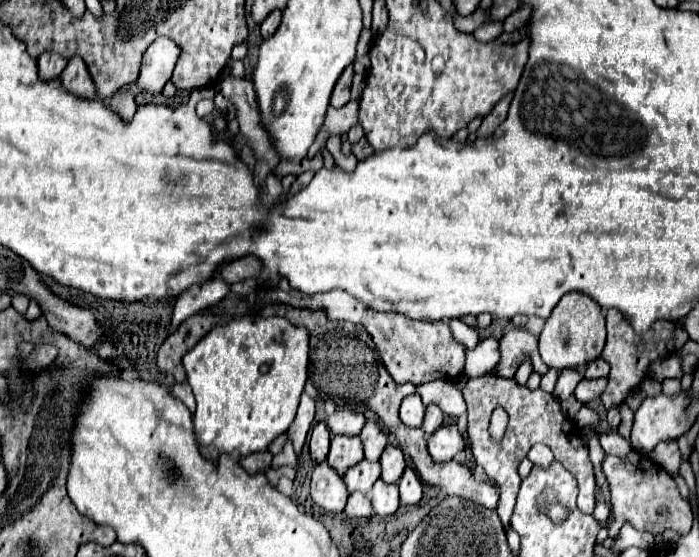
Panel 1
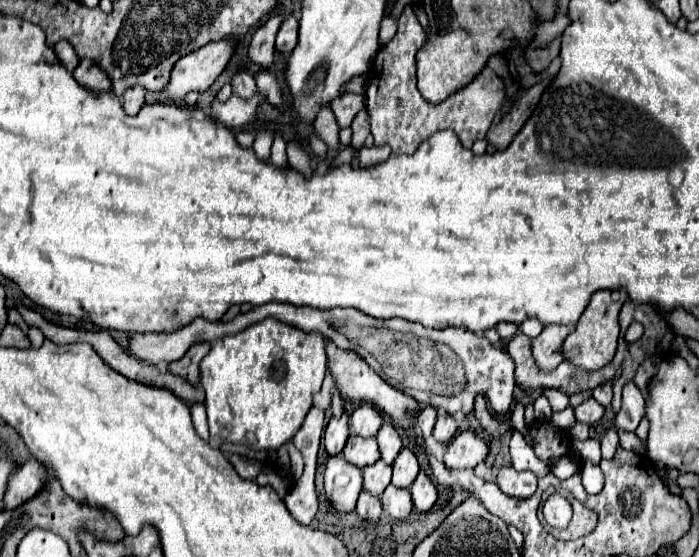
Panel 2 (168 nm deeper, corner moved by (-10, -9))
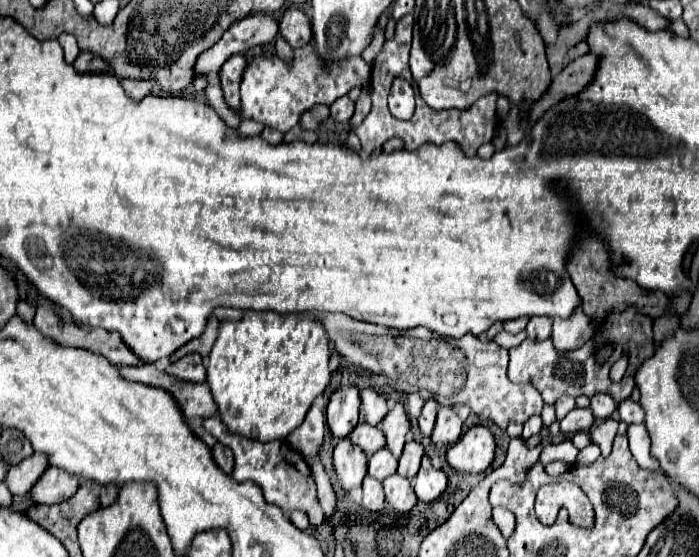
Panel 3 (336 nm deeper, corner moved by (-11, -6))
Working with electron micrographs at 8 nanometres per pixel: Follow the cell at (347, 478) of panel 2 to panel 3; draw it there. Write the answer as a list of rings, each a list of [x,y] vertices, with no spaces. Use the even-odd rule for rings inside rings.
[[[348,437],[340,439],[334,449],[334,471],[346,491],[362,485],[362,479],[366,477],[366,463],[368,459],[360,447],[352,445]]]

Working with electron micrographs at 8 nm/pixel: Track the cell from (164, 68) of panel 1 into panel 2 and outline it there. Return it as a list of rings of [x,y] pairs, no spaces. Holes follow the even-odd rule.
[[[219,40],[219,42],[209,42],[187,56],[181,56],[175,62],[175,68],[171,72],[171,80],[167,82],[167,96],[171,100],[181,100],[189,90],[205,92],[217,76],[225,70],[227,62],[233,56],[235,44],[231,40]]]

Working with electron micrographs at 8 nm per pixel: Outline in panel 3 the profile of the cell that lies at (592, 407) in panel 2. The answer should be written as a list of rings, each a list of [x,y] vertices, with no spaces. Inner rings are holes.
[[[572,409],[562,421],[560,421],[560,433],[568,435],[580,429],[590,429],[594,425],[594,417],[590,409]]]

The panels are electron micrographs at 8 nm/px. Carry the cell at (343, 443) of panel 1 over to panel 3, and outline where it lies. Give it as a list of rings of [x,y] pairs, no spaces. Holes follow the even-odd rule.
[[[358,423],[348,437],[350,437],[350,441],[352,441],[354,445],[358,445],[368,457],[386,445],[386,437],[384,437],[382,429],[380,429],[380,427],[372,427],[372,425],[368,425],[368,423]]]

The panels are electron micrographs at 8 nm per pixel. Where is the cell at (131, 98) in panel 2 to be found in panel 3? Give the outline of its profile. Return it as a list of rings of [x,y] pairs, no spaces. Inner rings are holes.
[[[124,79],[122,87],[126,91],[126,95],[130,95],[132,99],[140,101],[142,97],[146,97],[152,91],[152,81],[132,81],[132,79]]]

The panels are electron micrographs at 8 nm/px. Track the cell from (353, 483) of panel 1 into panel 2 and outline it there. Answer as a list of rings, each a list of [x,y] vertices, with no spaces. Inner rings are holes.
[[[383,460],[363,468],[363,488],[373,496],[381,496],[391,482],[391,466]]]

